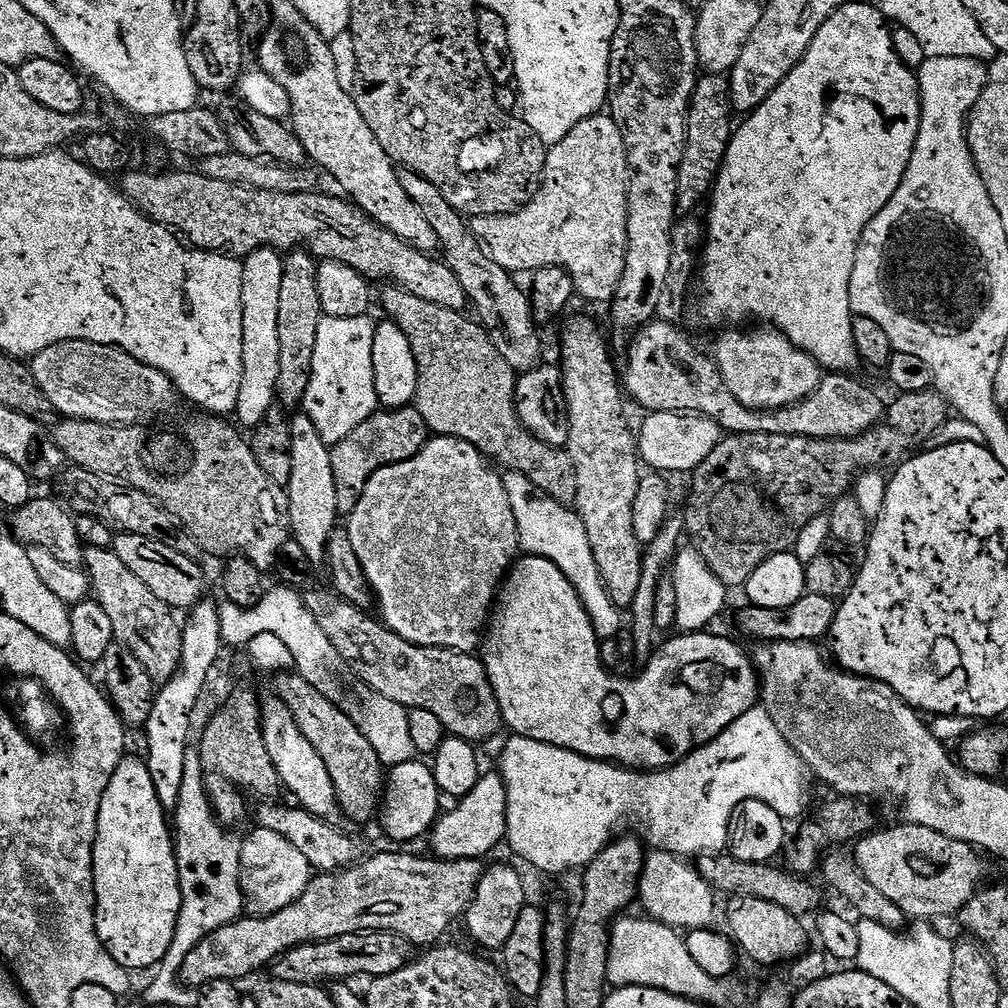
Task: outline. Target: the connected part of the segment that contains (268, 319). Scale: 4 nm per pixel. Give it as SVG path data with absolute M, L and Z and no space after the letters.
M259 248L243 257L242 274L242 390L238 390L235 419L240 419L248 430L257 428L276 404L278 386L278 290L282 290L284 256L275 248Z

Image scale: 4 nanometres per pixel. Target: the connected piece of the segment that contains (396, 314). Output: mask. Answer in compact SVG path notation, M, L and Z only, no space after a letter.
M388 286L384 293L379 293L378 304L384 307L389 321L394 322L410 340L410 350L414 350L414 362L418 366L418 390L414 407L426 422L429 433L450 438L462 438L470 442L489 461L495 462L501 469L510 472L521 472L538 490L550 494L559 504L571 505L576 499L576 475L567 451L554 446L546 446L546 442L538 442L534 434L522 426L516 413L516 373L502 354L494 350L494 342L490 342L487 332L475 319L464 312L446 310L442 306L434 306L422 298L414 298L414 294L403 288Z

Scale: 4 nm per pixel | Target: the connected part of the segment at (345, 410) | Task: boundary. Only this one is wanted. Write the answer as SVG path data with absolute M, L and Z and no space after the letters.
M371 315L358 318L325 316L318 326L318 346L314 346L314 366L302 412L314 422L326 445L342 442L346 434L358 430L358 426L377 411L372 353L376 324L372 319Z

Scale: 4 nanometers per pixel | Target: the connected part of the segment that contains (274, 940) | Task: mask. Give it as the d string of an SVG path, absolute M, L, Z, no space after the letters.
M380 850L369 860L353 862L335 874L313 875L303 894L286 910L278 910L273 916L248 914L214 930L186 954L180 979L193 990L215 980L244 982L247 976L263 968L265 971L272 961L298 946L358 930L397 932L413 946L439 945L448 927L468 911L485 865L479 859L427 860L400 851Z

